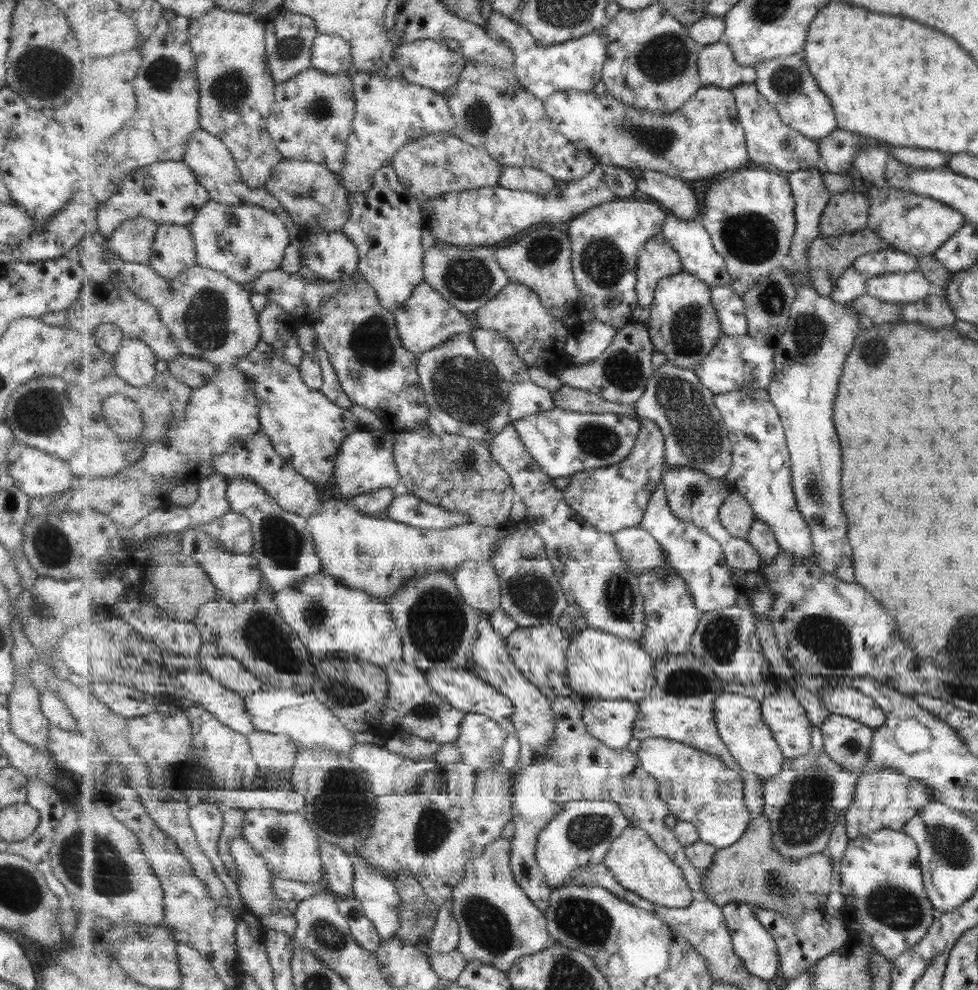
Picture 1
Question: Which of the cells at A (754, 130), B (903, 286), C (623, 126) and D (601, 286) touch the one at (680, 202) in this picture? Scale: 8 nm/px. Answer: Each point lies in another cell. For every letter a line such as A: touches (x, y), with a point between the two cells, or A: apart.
A: apart
B: apart
C: touches (667, 173)
D: touches (662, 207)

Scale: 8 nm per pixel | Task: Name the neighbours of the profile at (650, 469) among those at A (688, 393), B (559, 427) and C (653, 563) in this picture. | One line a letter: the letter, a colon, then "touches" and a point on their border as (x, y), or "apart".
A: touches (663, 436)
B: touches (618, 461)
C: touches (626, 527)

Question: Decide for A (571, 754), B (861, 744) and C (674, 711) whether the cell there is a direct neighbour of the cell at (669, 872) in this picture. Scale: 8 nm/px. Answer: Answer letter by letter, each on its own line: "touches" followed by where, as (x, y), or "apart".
A: touches (668, 855)
B: apart
C: apart

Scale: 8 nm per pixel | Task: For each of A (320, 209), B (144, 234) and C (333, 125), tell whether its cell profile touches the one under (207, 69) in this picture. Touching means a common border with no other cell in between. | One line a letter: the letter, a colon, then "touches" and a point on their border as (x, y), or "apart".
A: touches (272, 171)
B: apart
C: touches (267, 124)

